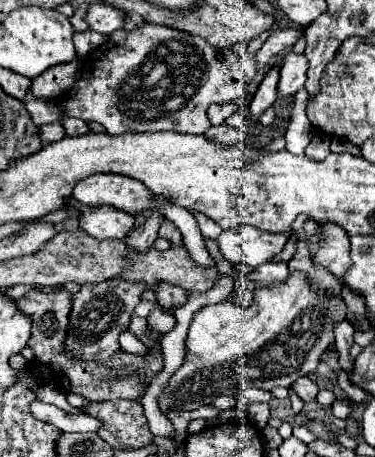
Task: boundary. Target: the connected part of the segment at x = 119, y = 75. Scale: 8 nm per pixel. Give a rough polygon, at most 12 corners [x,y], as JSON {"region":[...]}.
{"region":[[143,23],[113,31],[67,101],[25,101],[111,135],[211,127],[239,99],[231,47]]}

